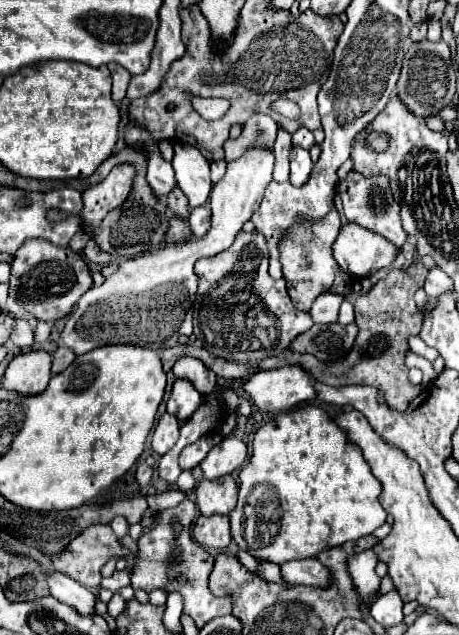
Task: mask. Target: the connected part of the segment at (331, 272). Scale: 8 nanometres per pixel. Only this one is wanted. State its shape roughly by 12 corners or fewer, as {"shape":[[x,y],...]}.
{"shape":[[297,221],[277,245],[295,307],[347,293],[333,259],[341,221]]}

